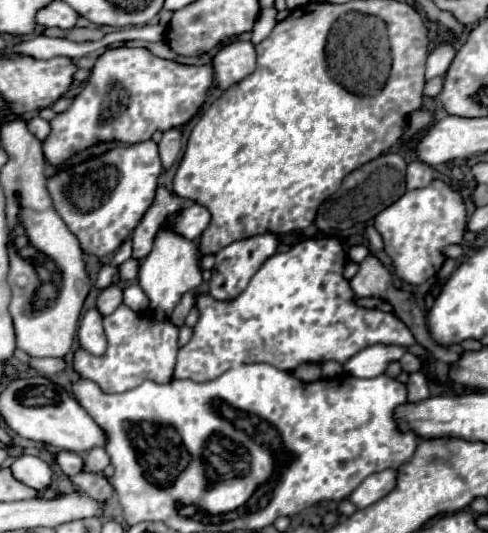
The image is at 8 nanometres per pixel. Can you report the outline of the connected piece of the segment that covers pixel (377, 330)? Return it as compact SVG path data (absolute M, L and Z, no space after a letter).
M337 237L305 239L289 251L269 257L253 275L247 289L235 299L217 301L209 293L197 297L195 307L199 311L199 319L193 327L193 337L189 339L189 343L179 349L173 377L211 381L235 363L269 363L277 369L293 371L301 363L345 363L361 349L377 343L413 345L415 339L399 317L395 317L393 313L383 313L381 309L367 309L355 303L355 293L349 281L343 277L345 263L345 249Z

